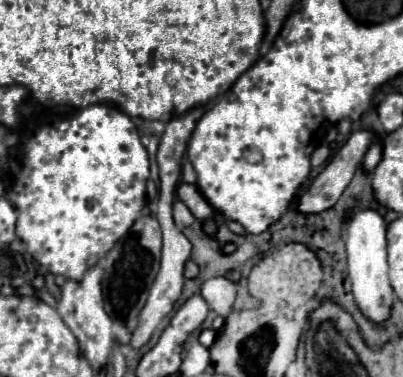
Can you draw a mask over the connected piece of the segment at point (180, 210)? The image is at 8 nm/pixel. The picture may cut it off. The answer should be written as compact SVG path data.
M176 201L176 203L174 203L174 223L176 223L176 227L178 227L178 229L184 229L184 227L188 227L192 221L194 221L194 217L192 217L192 213L188 211L188 207L186 207L182 201Z

